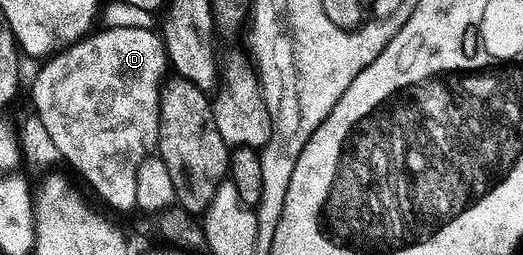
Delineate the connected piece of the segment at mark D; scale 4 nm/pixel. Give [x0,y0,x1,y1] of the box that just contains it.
[32,28,170,212]

